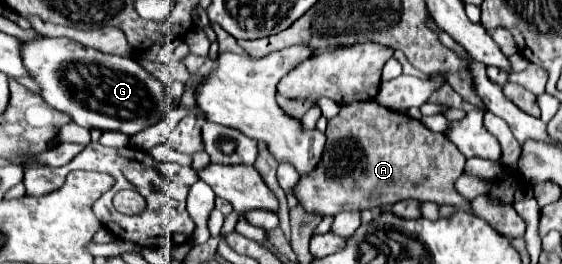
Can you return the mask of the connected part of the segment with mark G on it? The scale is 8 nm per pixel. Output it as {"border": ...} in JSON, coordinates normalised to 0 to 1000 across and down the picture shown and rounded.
{"border":[[[87,136],[37,152],[34,189],[41,250],[73,333],[73,371],[94,409],[119,424],[148,485],[208,492],[237,515],[286,462],[301,424],[294,318],[254,265],[237,220],[183,205],[123,144]]]}

